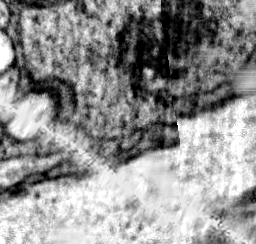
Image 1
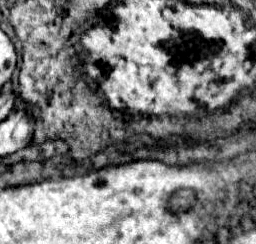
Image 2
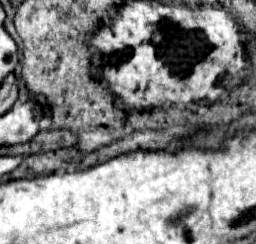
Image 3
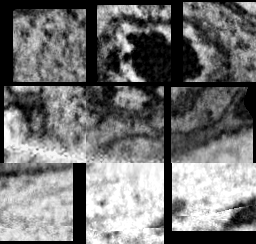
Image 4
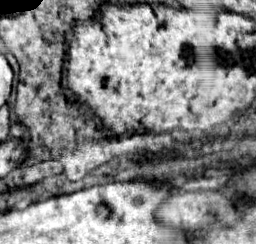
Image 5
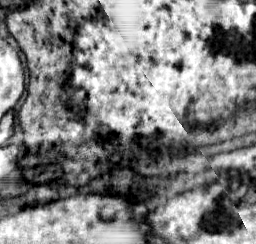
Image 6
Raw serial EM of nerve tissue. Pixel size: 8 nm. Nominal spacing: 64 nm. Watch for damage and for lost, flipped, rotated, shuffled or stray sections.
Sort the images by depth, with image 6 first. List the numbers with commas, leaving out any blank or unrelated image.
6, 5, 2, 3, 4, 1

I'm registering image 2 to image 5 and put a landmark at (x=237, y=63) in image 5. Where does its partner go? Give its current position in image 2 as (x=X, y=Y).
(x=241, y=58)

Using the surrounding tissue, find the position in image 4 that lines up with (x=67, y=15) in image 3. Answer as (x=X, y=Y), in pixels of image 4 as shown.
(x=55, y=32)

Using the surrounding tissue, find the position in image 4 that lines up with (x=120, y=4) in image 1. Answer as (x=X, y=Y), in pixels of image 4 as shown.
(x=114, y=9)

